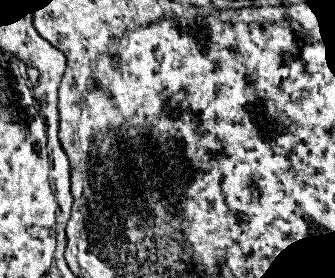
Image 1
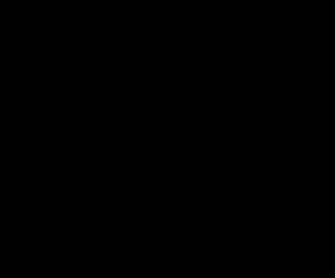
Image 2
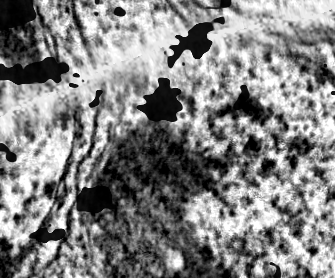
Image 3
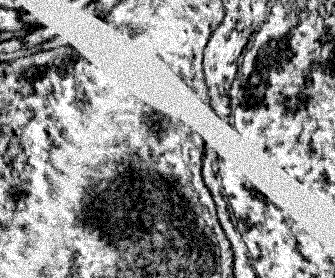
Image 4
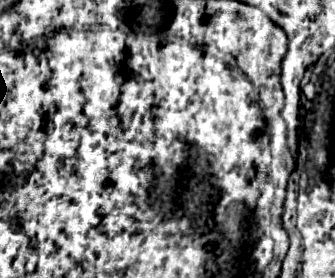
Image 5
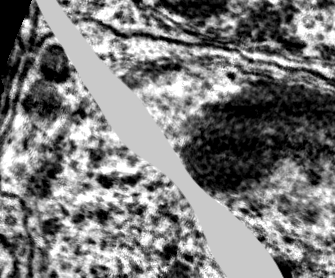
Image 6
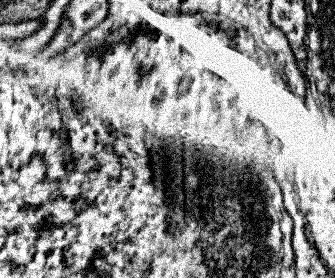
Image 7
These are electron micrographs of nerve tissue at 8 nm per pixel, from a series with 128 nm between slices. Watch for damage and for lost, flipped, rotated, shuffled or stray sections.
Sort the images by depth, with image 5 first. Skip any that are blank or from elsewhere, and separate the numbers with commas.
5, 6, 7, 1, 4, 3

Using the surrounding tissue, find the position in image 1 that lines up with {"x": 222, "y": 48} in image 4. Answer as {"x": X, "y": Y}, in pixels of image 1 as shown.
{"x": 43, "y": 64}

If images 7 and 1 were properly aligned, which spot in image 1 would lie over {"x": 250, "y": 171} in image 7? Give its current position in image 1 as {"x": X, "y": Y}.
{"x": 87, "y": 193}

